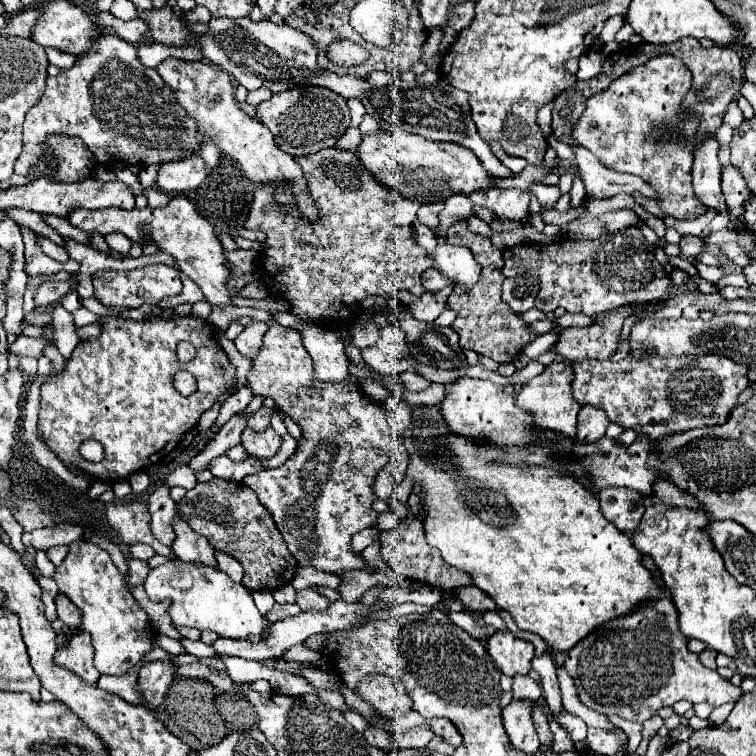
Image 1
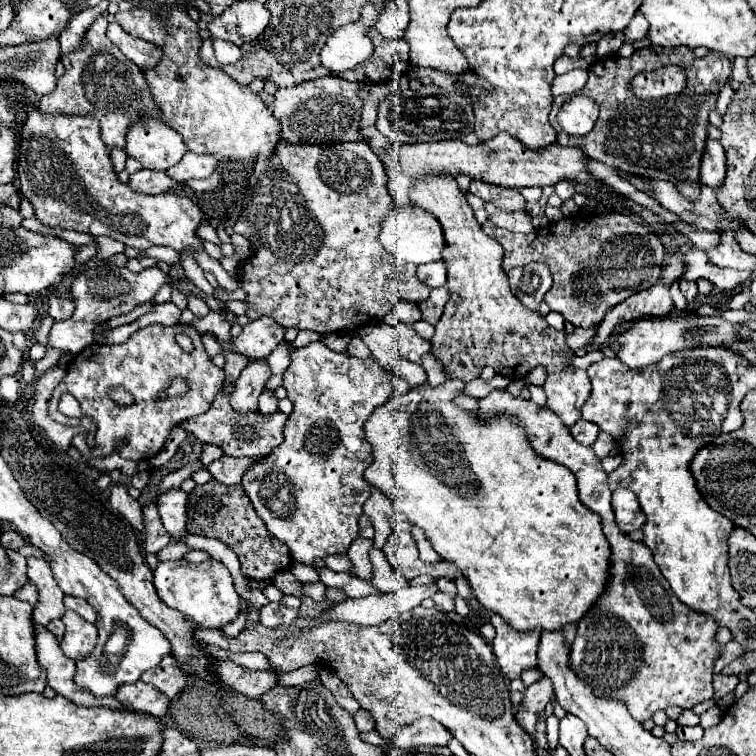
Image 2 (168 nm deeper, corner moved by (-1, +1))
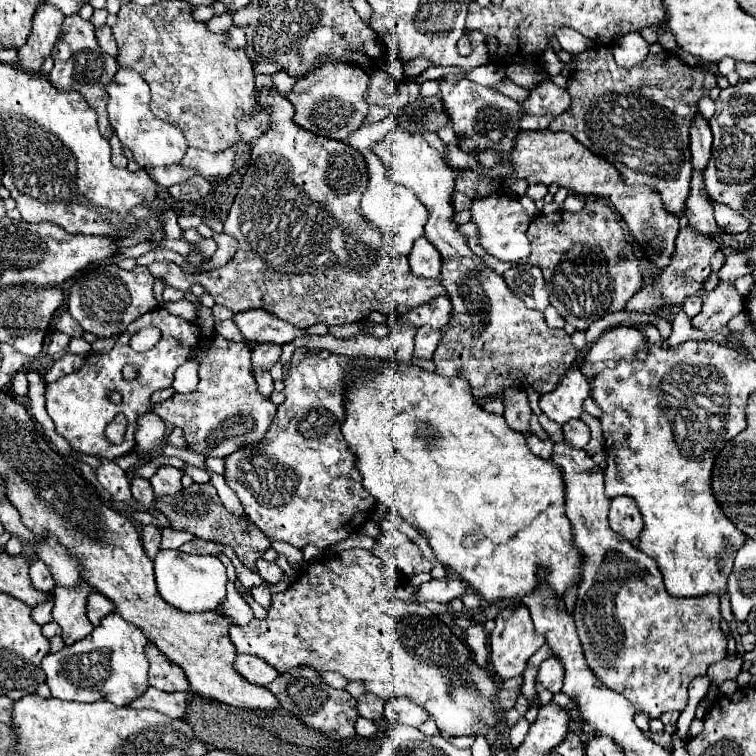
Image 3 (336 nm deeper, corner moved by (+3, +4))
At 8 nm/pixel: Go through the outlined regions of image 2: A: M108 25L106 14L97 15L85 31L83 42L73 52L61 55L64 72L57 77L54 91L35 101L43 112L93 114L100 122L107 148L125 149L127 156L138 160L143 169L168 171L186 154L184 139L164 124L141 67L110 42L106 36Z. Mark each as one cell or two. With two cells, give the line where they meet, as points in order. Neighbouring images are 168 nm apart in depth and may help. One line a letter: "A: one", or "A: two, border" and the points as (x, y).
A: two, border (162, 121), (147, 113), (134, 117), (127, 124), (125, 148)

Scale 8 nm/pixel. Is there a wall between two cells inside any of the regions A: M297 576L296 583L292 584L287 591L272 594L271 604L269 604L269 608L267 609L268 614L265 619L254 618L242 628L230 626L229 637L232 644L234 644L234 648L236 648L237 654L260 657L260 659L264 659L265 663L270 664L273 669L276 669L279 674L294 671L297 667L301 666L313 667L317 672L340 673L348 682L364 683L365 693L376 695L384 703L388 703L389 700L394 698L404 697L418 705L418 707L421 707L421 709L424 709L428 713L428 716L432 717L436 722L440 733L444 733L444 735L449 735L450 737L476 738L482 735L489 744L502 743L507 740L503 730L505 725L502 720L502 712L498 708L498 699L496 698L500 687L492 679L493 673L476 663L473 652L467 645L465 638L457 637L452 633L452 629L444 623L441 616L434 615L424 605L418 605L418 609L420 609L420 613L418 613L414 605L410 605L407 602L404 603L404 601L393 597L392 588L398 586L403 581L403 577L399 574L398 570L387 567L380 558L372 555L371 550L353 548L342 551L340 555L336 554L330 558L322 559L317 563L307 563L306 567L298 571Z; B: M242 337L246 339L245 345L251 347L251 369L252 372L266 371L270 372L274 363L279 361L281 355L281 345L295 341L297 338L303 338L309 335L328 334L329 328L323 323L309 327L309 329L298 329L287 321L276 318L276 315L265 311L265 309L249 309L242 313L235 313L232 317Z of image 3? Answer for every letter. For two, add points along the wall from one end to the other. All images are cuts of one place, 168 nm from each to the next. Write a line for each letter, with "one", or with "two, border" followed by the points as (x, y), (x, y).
A: one
B: two, border (280, 345), (263, 342), (251, 348)

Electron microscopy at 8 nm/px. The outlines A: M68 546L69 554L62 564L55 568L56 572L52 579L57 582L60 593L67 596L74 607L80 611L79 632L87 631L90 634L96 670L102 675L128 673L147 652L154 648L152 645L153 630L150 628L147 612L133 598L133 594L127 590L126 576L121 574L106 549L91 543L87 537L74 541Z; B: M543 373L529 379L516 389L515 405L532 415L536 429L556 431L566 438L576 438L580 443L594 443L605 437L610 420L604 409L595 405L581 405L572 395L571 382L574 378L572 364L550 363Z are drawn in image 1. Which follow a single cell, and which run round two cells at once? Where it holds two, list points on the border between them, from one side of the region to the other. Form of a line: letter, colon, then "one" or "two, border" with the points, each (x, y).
A: one
B: two, border (582, 405), (577, 413), (575, 437)

